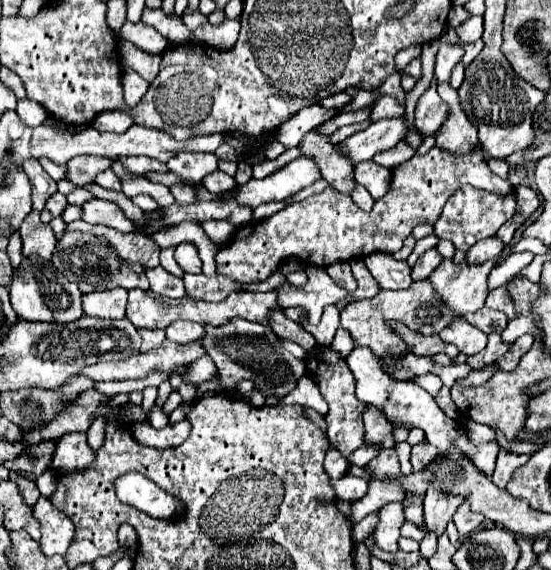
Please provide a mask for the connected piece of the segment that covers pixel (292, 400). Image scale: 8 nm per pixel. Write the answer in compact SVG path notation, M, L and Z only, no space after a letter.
M302 376L296 384L293 392L283 397L279 406L299 404L302 406L313 406L319 414L327 414L327 403L323 398L315 381L309 376Z

